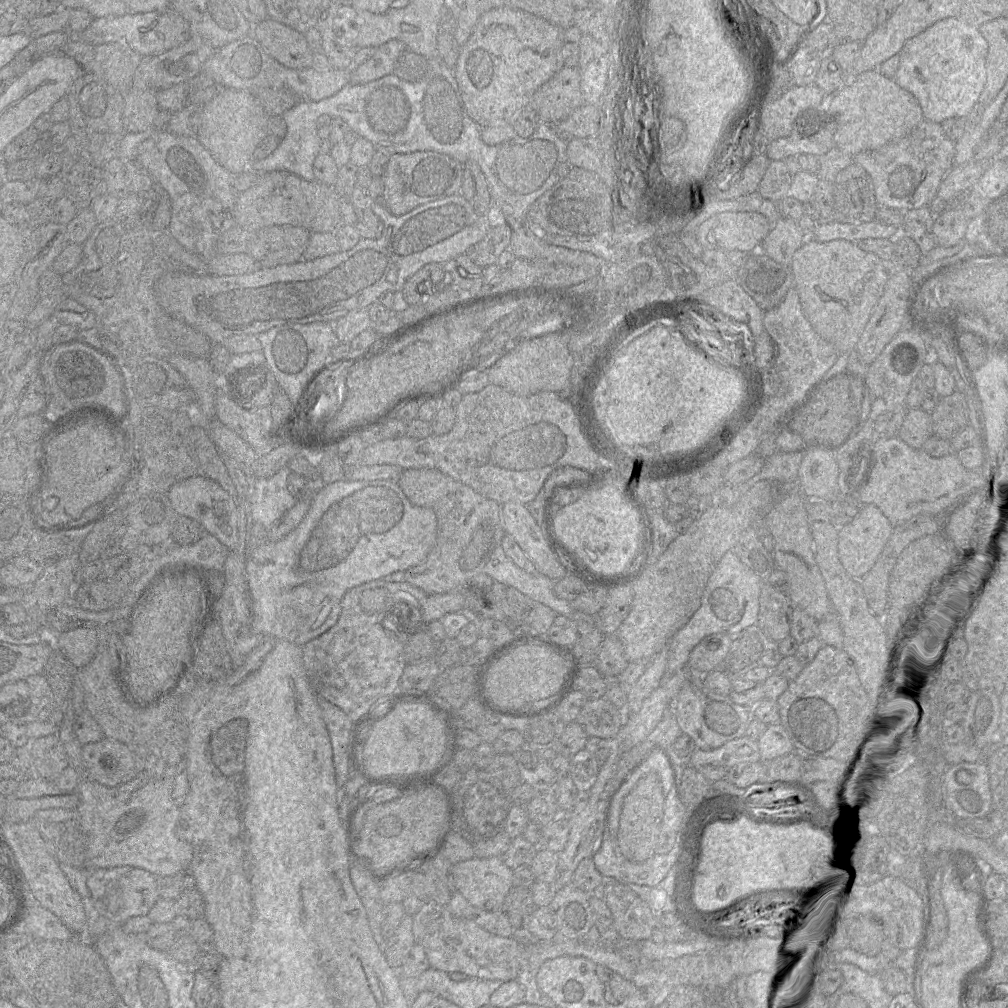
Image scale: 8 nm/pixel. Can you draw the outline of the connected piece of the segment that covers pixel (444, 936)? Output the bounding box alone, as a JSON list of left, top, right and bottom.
[412,902,527,982]

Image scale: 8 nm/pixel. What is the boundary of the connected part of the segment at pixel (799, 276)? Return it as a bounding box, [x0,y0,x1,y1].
[791,239,889,354]

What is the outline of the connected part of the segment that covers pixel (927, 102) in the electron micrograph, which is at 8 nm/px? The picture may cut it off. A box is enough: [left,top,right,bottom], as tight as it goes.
[894,16,988,124]

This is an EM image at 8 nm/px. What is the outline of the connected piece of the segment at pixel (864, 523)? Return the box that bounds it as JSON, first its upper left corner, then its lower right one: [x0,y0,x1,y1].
[838,505,894,580]

